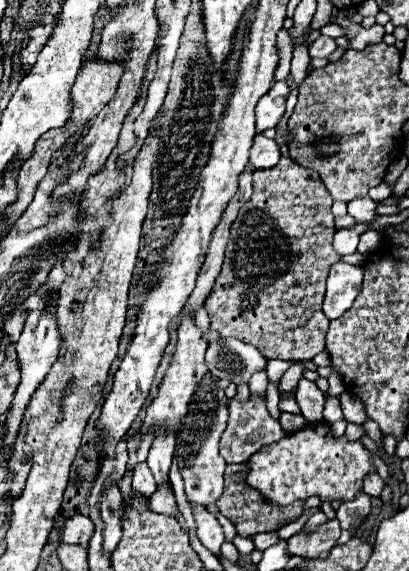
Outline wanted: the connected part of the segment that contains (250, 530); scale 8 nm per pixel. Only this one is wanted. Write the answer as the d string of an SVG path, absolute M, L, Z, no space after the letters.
M230 464L226 466L226 474L224 474L224 494L218 498L216 506L220 510L220 514L224 514L238 530L240 536L254 536L258 532L274 532L278 530L278 524L284 522L284 520L296 520L300 514L302 514L302 504L304 502L294 502L290 506L276 506L276 504L270 504L266 502L260 492L252 490L248 484L246 484L246 474L248 474L248 468L246 464Z

